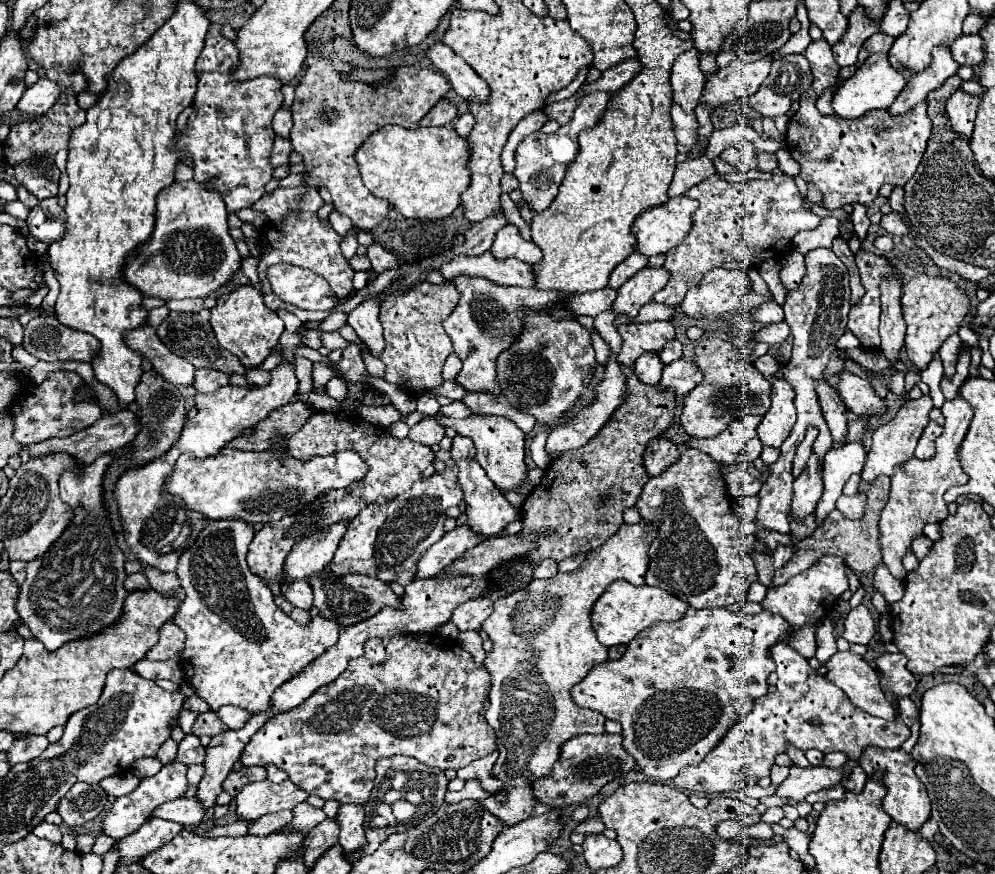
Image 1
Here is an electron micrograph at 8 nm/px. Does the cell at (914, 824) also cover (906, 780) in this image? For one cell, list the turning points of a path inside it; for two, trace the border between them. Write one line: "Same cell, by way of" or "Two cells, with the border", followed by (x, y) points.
Same cell, by way of (914, 803)

